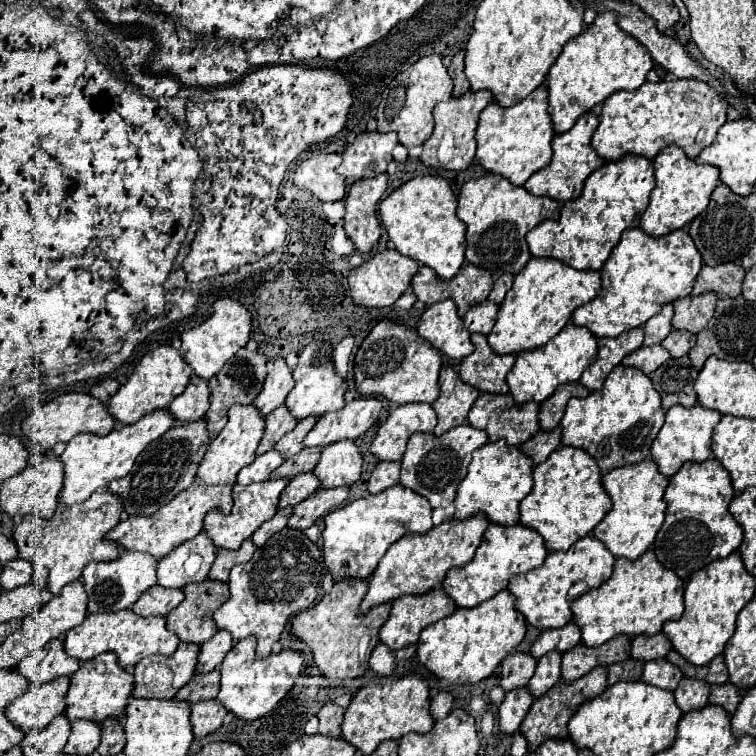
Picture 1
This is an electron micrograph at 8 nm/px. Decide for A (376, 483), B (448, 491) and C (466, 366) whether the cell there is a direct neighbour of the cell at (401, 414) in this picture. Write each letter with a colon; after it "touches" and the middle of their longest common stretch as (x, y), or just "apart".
A: touches (389, 461)
B: touches (410, 437)
C: apart

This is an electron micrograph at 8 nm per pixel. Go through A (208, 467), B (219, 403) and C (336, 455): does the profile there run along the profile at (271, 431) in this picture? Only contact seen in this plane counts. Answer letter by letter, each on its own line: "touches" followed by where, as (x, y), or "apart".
A: touches (261, 436)
B: apart
C: apart

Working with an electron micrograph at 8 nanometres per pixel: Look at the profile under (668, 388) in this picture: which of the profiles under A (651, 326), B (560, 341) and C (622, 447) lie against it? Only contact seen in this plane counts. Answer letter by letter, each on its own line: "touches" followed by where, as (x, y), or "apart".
A: apart
B: apart
C: touches (657, 392)

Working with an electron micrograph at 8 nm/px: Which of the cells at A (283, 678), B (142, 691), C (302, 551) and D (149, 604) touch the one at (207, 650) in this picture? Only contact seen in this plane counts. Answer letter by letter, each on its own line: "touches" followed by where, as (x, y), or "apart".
A: touches (225, 655)
B: touches (196, 659)
C: touches (227, 632)
D: apart

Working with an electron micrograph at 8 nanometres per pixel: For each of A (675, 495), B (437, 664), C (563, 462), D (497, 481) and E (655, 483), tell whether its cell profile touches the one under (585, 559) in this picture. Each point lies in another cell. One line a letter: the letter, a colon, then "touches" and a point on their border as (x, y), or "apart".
A: apart
B: touches (515, 608)
C: touches (571, 546)
D: apart
E: touches (603, 545)

